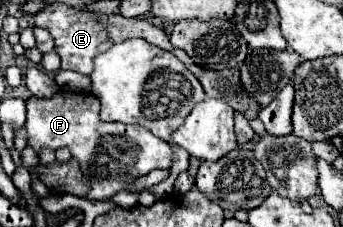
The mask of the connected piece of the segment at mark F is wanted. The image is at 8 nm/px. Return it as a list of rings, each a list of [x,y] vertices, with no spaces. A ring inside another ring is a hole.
[[[60,90],[52,98],[32,96],[28,108],[28,146],[36,152],[42,148],[70,148],[72,156],[80,162],[82,172],[92,182],[88,200],[106,200],[118,190],[124,190],[134,178],[148,174],[154,168],[172,166],[172,148],[168,142],[154,136],[142,126],[124,126],[118,122],[100,120],[100,100],[90,92]]]

